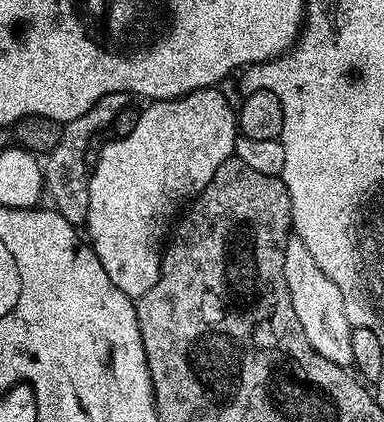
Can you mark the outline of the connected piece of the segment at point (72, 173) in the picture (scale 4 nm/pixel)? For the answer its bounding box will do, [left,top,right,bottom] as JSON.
[42,93,129,226]

